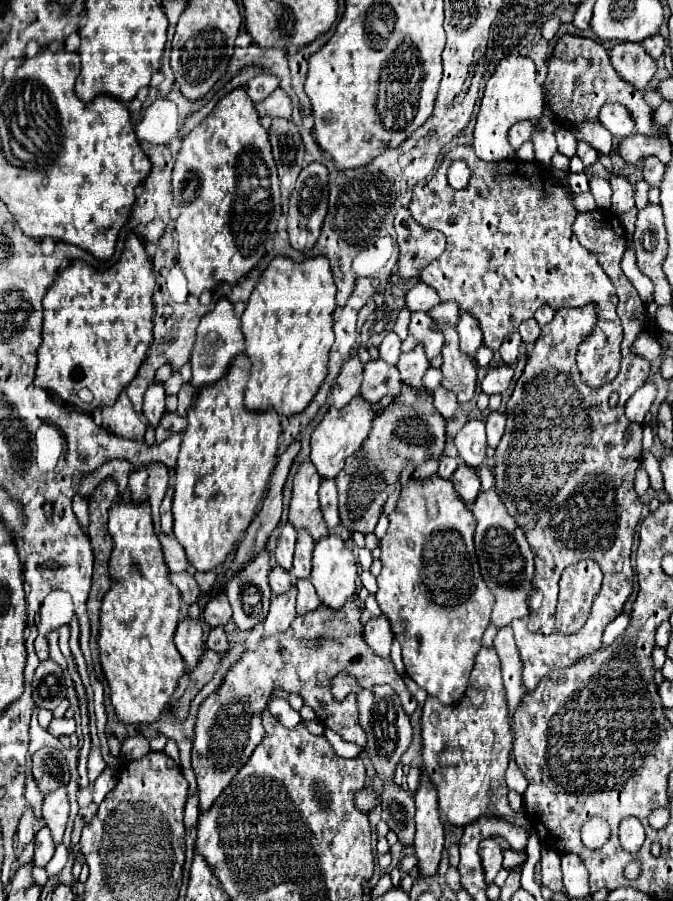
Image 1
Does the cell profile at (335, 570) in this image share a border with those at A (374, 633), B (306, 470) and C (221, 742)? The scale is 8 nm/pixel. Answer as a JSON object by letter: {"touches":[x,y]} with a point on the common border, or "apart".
{"A":"apart","B":{"touches":[322,536]},"C":{"touches":[333,607]}}

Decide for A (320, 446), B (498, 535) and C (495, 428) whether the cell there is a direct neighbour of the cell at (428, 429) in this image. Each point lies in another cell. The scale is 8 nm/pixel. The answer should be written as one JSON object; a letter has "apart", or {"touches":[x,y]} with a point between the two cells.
{"A":{"touches":[359,449]},"B":"apart","C":"apart"}

